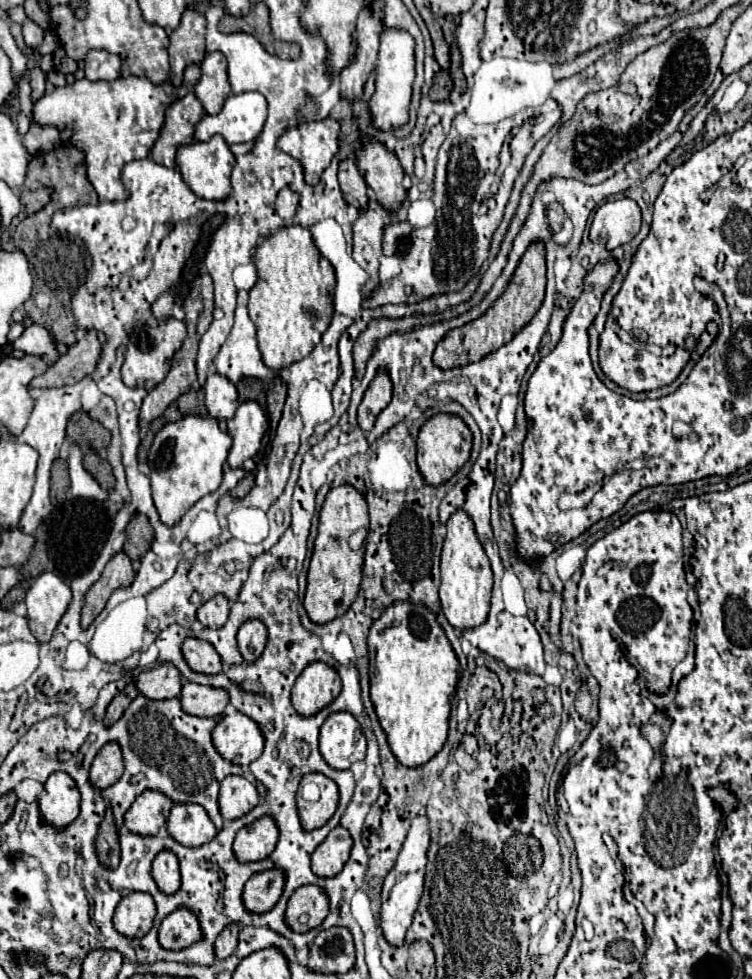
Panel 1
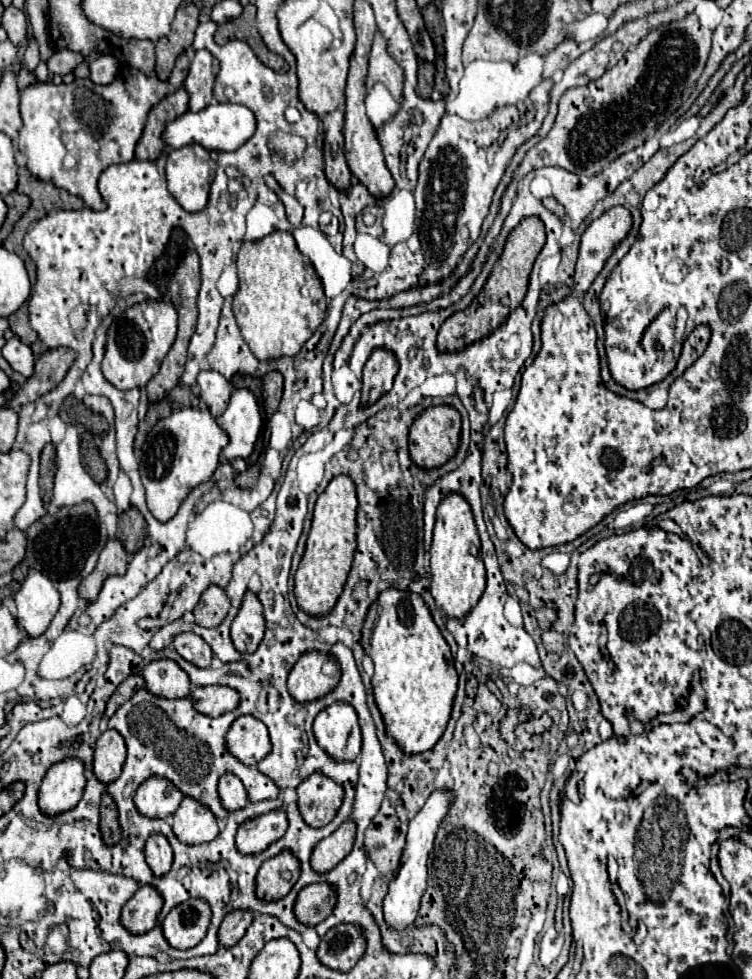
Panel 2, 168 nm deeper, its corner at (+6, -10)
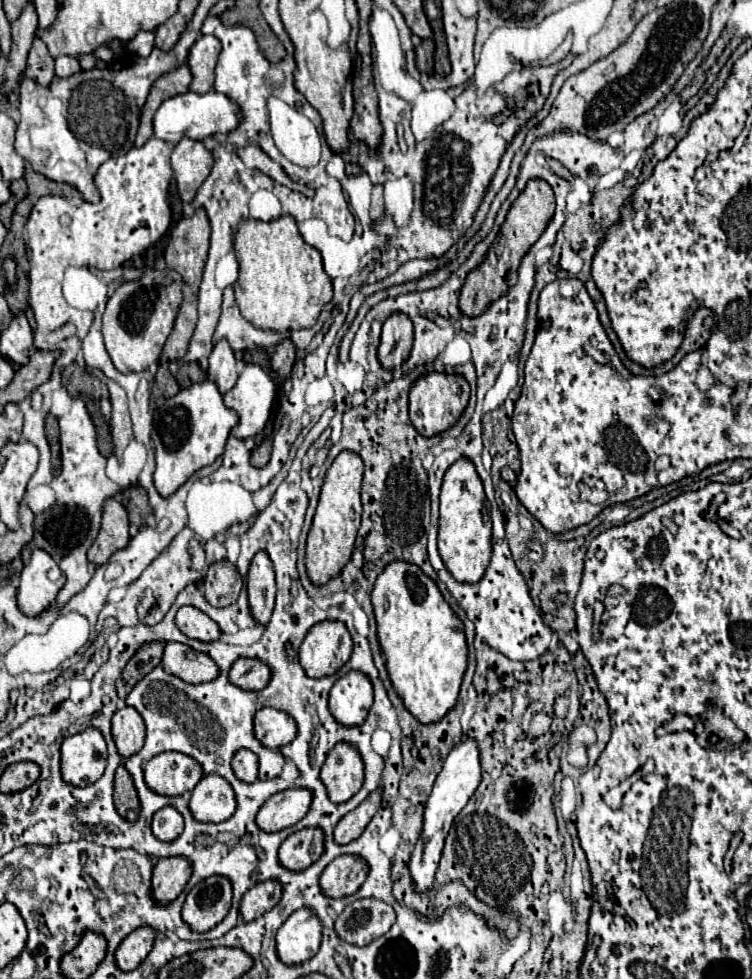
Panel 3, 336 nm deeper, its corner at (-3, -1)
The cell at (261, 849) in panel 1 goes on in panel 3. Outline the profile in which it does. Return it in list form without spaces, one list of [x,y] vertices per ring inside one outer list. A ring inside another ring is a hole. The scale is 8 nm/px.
[[[290,787],[272,795],[258,811],[256,825],[266,833],[282,831],[294,823],[298,823],[310,807],[312,793],[308,789]]]

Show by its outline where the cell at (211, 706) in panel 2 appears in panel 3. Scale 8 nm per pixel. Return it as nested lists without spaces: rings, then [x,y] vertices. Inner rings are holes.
[[[238,659],[232,665],[230,683],[244,691],[260,691],[268,685],[268,681],[270,681],[268,665],[264,665],[258,659]]]

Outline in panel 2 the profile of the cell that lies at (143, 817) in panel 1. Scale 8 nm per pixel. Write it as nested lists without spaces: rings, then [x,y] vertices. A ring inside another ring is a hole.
[[[163,776],[147,778],[135,792],[135,806],[143,816],[167,818],[183,800],[183,792]]]

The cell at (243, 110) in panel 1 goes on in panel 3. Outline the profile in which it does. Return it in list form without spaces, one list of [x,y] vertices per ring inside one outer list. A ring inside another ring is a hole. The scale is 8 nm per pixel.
[[[208,91],[204,95],[198,93],[184,93],[176,95],[160,105],[154,117],[154,137],[164,139],[168,143],[178,143],[182,137],[190,139],[206,139],[216,133],[232,133],[238,129],[242,123],[242,109],[238,103],[234,103],[230,97],[218,93],[218,91]]]

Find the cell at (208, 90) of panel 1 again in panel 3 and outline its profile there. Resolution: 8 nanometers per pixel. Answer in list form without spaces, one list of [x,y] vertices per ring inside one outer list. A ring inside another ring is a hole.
[[[202,35],[190,49],[188,67],[194,75],[190,91],[208,93],[214,89],[214,67],[218,63],[222,43],[214,35]]]

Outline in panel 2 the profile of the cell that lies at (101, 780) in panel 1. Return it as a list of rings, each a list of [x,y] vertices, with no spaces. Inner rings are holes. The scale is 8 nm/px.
[[[107,728],[95,746],[95,776],[103,782],[109,784],[121,776],[121,768],[127,756],[127,746],[123,736],[117,730]]]

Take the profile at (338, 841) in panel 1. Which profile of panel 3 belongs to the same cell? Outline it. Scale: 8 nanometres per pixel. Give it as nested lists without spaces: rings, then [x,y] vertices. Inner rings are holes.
[[[376,789],[354,811],[350,811],[340,819],[340,823],[334,829],[334,841],[338,845],[346,845],[358,839],[366,829],[366,825],[370,823],[370,819],[374,817],[374,813],[378,811],[378,807],[380,807],[380,789]]]

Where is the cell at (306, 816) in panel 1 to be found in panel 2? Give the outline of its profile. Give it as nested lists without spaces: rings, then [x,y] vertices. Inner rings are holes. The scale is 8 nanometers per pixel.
[[[315,772],[303,780],[297,788],[297,794],[301,816],[313,828],[329,824],[341,808],[345,796],[343,788],[321,772]]]

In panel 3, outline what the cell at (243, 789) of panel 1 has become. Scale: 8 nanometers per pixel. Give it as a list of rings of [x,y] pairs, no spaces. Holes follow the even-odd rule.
[[[240,749],[232,759],[234,775],[244,783],[254,783],[258,779],[258,759],[252,751]]]

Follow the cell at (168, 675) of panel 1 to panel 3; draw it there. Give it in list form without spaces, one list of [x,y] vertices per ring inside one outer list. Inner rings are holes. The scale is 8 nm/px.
[[[166,643],[162,655],[162,667],[166,673],[194,685],[212,681],[218,675],[218,667],[208,655],[198,653],[182,643]]]

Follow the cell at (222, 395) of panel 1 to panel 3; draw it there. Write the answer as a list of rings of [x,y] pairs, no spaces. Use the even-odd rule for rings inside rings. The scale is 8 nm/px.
[[[224,339],[214,345],[214,351],[210,355],[208,377],[218,385],[222,395],[228,393],[236,385],[236,379],[238,379],[236,359],[234,359],[234,353],[232,353],[230,345]]]

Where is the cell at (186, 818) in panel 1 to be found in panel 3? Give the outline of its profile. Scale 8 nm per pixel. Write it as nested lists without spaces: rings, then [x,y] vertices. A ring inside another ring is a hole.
[[[204,775],[194,787],[188,807],[200,823],[222,823],[236,811],[234,791],[220,775]]]

